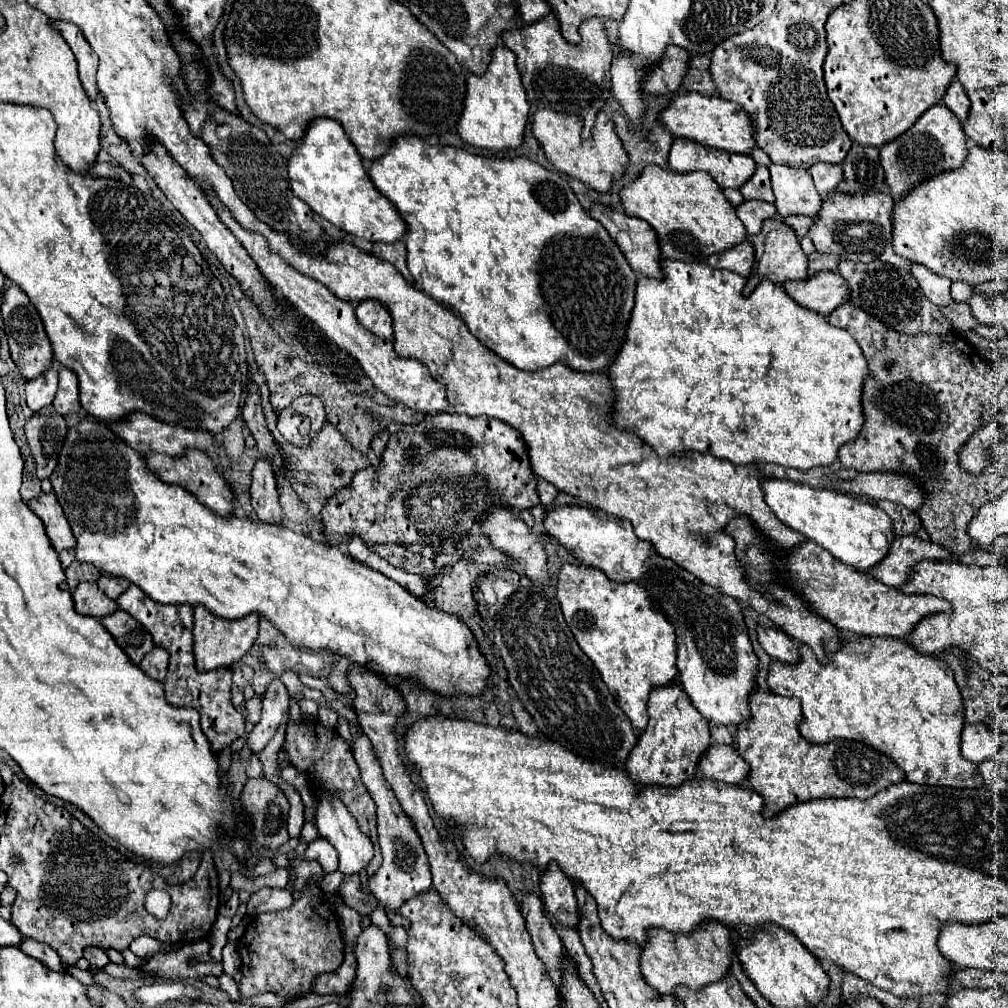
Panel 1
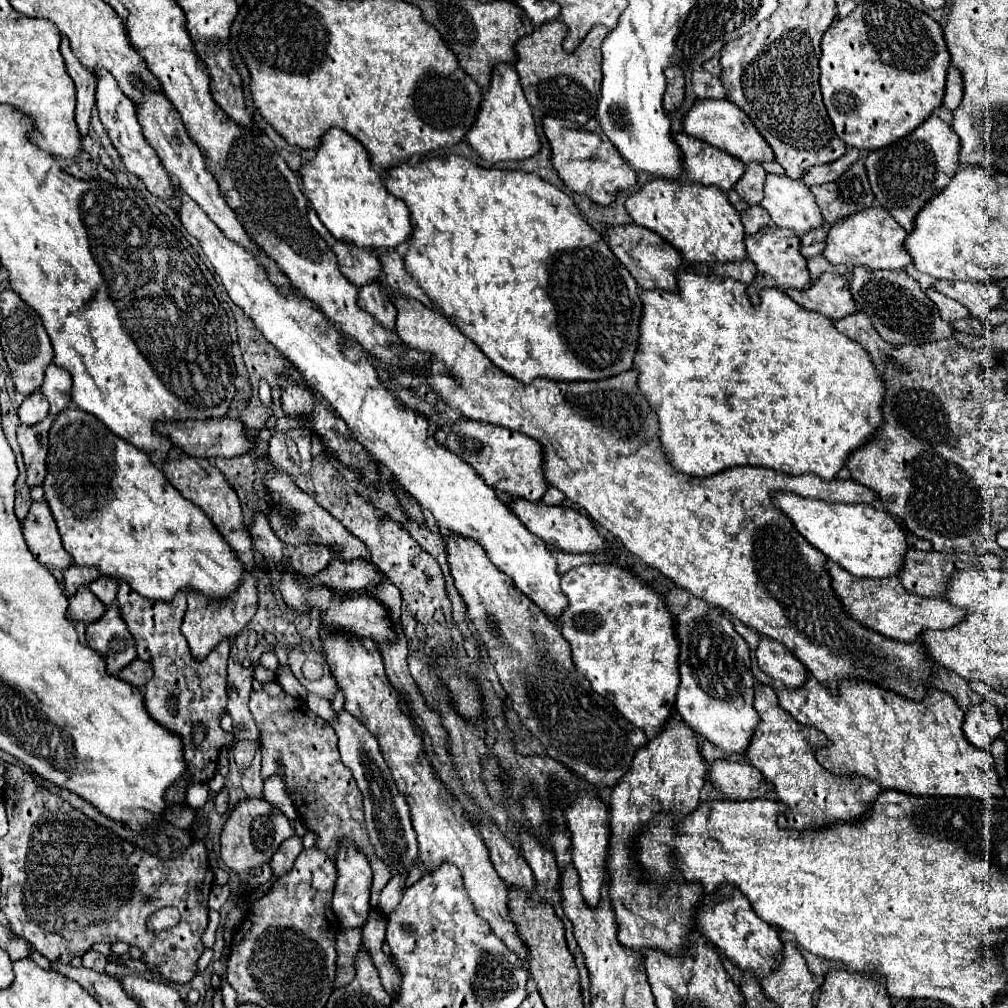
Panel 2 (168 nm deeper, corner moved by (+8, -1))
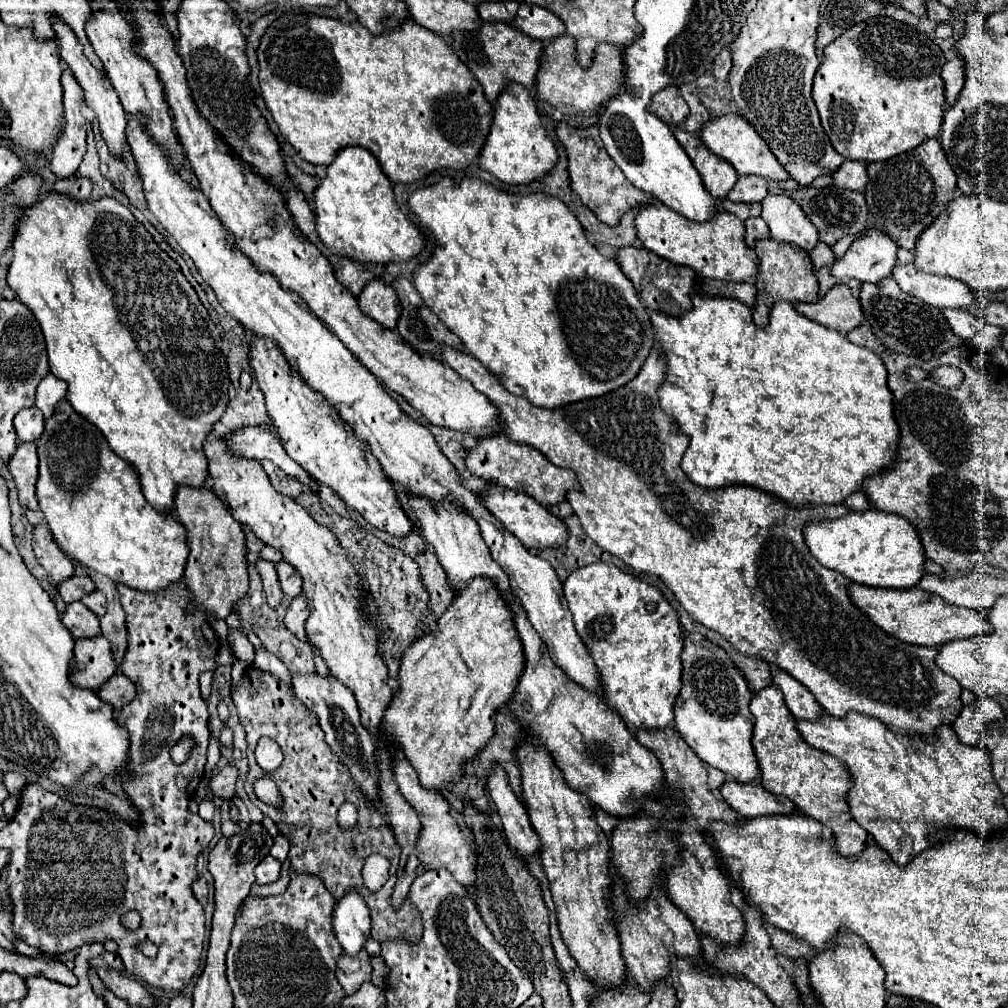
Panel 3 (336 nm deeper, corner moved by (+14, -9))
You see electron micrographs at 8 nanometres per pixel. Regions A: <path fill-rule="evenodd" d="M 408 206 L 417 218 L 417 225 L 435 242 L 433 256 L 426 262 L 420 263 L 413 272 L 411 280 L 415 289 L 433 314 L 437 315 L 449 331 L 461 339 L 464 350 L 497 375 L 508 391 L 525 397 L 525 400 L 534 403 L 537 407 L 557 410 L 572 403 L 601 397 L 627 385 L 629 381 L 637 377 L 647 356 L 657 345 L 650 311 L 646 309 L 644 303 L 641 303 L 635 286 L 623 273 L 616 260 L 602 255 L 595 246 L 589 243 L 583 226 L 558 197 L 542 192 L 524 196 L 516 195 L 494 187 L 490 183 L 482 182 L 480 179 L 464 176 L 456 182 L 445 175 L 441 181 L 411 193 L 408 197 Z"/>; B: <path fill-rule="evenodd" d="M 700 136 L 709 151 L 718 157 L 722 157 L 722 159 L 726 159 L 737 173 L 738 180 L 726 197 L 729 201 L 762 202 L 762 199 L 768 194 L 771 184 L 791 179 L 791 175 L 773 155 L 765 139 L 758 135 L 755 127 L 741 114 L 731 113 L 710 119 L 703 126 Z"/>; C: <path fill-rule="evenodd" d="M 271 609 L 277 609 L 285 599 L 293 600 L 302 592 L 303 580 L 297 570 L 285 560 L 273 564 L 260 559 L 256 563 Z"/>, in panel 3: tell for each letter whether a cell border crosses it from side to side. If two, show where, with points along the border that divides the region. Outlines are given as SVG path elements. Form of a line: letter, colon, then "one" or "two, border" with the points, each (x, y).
A: one
B: two, border (738, 176), (757, 174), (771, 183)
C: two, border (275, 564), (274, 569), (280, 590), (285, 598)

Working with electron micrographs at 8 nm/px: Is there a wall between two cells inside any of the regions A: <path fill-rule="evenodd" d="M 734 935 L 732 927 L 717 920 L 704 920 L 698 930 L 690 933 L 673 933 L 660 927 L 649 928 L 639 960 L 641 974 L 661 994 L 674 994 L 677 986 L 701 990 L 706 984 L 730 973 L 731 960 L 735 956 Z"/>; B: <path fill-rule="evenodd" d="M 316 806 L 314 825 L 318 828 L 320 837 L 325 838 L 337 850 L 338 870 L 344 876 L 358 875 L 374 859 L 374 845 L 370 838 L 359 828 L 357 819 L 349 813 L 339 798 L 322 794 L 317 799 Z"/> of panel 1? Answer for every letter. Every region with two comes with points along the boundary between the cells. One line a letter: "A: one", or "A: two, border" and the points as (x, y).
A: one
B: one

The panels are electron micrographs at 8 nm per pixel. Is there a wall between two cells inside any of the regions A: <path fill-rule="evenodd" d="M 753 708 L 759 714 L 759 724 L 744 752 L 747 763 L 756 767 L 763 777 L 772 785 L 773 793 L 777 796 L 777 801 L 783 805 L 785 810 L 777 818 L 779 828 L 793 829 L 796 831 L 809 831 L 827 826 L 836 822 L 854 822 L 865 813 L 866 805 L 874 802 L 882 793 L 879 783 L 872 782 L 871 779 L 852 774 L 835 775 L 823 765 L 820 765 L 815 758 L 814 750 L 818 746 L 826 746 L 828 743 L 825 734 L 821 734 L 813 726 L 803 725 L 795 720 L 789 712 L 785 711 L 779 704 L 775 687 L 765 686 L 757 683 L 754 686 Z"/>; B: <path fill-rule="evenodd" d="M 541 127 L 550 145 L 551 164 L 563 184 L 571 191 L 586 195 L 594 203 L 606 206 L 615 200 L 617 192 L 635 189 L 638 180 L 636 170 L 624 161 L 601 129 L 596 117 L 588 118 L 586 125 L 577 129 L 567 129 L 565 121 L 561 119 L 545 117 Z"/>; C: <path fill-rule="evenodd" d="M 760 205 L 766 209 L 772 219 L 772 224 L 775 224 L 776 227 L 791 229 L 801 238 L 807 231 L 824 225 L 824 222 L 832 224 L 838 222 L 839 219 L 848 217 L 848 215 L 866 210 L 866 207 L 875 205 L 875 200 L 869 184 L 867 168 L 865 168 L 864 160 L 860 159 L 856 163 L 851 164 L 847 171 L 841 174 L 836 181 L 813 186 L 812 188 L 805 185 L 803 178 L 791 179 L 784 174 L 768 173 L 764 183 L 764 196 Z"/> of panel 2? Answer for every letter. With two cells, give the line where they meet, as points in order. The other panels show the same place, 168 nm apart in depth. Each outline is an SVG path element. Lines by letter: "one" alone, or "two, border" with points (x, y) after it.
A: one
B: one
C: two, border (810, 188), (809, 190), (824, 221)

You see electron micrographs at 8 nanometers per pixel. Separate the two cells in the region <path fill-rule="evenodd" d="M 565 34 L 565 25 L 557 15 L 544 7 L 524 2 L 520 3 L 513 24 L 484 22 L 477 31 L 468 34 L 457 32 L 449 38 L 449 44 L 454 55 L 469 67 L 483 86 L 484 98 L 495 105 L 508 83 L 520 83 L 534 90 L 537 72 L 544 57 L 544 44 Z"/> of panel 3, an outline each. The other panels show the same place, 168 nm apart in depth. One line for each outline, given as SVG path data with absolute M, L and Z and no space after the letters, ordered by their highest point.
M520 3L517 15L514 16L513 27L524 32L529 38L544 43L566 34L561 19L548 9L530 3Z
M484 22L477 31L468 34L457 32L449 38L449 44L454 55L469 67L475 79L483 86L484 98L494 105L508 83L520 83L532 91L536 87L536 76L544 57L545 43L517 31L513 24Z

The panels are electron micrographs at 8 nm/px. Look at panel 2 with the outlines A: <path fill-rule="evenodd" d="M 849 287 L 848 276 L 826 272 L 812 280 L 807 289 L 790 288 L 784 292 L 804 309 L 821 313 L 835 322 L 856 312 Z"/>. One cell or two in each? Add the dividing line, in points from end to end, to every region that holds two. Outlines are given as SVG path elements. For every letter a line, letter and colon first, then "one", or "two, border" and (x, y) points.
A: one

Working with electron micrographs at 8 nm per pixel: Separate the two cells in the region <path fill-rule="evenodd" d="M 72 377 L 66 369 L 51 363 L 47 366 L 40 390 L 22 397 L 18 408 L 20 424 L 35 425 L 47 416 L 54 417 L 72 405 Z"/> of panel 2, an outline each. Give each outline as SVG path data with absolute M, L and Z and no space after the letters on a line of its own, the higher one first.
M53 363L48 365L40 393L48 399L51 417L55 418L60 411L72 405L71 391L72 377L70 373Z
M40 390L22 397L22 403L18 408L20 424L35 425L35 423L43 421L47 416L50 416L49 409L48 399L40 393Z

